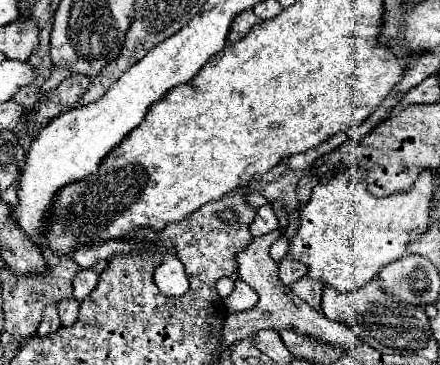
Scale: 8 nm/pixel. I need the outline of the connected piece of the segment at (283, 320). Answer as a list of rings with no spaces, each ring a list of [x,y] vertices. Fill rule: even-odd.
[[[277,228],[275,232],[271,234],[265,234],[265,236],[259,236],[259,238],[253,238],[249,248],[243,250],[241,254],[237,254],[237,262],[239,262],[239,278],[243,282],[247,282],[253,290],[257,290],[259,294],[259,302],[257,306],[249,308],[249,310],[243,310],[243,312],[235,312],[235,318],[231,320],[225,320],[225,326],[223,326],[223,348],[237,342],[237,340],[243,340],[247,338],[249,334],[257,332],[257,330],[263,330],[263,328],[271,328],[271,330],[285,330],[285,328],[295,328],[297,332],[301,334],[307,334],[311,338],[317,338],[317,340],[323,340],[327,344],[333,344],[333,346],[343,346],[343,348],[349,348],[349,346],[355,346],[355,336],[351,334],[351,330],[347,330],[347,326],[339,324],[339,322],[333,322],[333,320],[327,320],[321,312],[313,310],[311,306],[307,306],[301,298],[297,298],[289,286],[285,286],[279,276],[277,276],[277,262],[271,260],[269,256],[269,248],[271,244],[283,234],[281,228]]]

